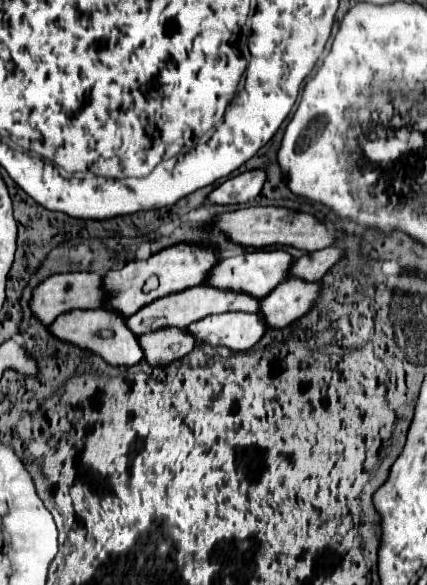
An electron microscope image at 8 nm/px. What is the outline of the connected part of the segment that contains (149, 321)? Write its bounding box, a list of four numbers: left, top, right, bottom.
[128,285,258,335]

